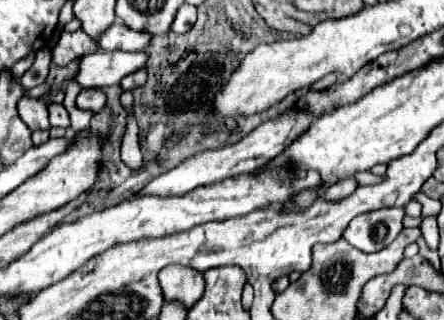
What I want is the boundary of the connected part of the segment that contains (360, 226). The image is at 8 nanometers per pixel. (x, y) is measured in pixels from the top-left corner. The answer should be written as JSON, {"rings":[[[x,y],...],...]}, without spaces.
{"rings":[[[389,207],[389,211],[367,211],[349,223],[343,237],[353,247],[373,253],[387,247],[401,233],[403,217],[403,207]]]}

